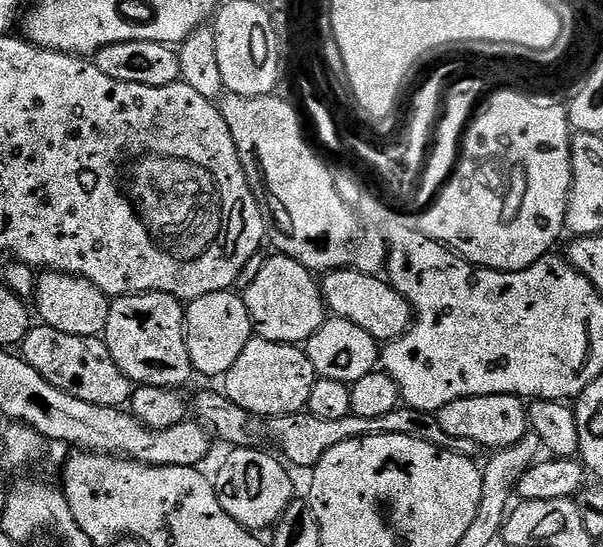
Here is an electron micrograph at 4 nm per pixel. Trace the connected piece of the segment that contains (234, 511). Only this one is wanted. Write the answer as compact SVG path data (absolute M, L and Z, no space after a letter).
M257 446L233 448L225 460L225 465L218 470L217 476L215 475L219 506L227 510L232 520L250 530L272 529L295 499L293 480L289 477L290 469L276 455L268 456L259 449Z

